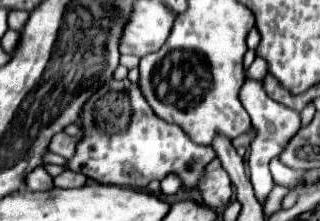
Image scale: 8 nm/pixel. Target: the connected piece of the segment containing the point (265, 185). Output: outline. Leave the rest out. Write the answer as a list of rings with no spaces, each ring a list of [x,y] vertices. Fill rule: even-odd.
[[[248,78],[244,82],[244,88],[240,90],[240,100],[244,104],[244,108],[248,110],[250,118],[252,118],[252,126],[256,128],[256,138],[252,140],[250,148],[250,162],[248,162],[248,168],[250,168],[250,180],[254,184],[254,192],[256,192],[256,198],[260,204],[264,204],[268,200],[268,194],[272,192],[274,188],[274,182],[272,182],[272,174],[268,170],[268,164],[272,158],[278,156],[280,150],[284,150],[284,144],[288,144],[292,132],[296,132],[300,128],[300,112],[298,110],[292,110],[276,100],[272,100],[266,90],[264,90],[264,84],[262,80],[252,80]]]

